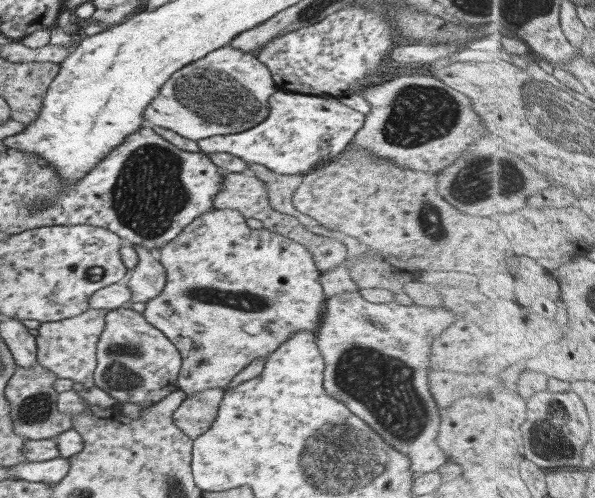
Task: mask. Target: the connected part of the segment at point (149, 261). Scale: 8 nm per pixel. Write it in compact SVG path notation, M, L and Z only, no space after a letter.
M133 246L138 254L138 265L126 277L126 285L132 292L131 303L148 303L159 296L166 284L166 270L159 262L156 252L142 246Z

